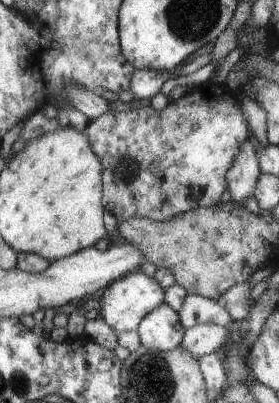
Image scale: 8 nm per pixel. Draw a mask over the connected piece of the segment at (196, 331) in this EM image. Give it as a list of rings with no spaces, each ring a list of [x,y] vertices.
[[[202,323],[184,329],[180,345],[192,356],[198,358],[208,353],[220,354],[229,339],[228,327],[212,323]]]

